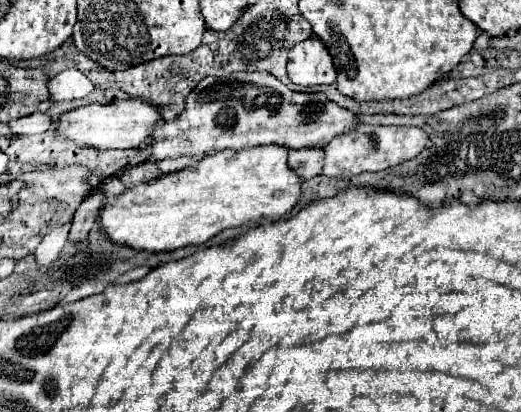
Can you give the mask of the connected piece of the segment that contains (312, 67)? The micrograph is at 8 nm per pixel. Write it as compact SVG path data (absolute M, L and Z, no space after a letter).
M318 37L294 45L288 53L288 77L296 85L332 85L336 69Z

